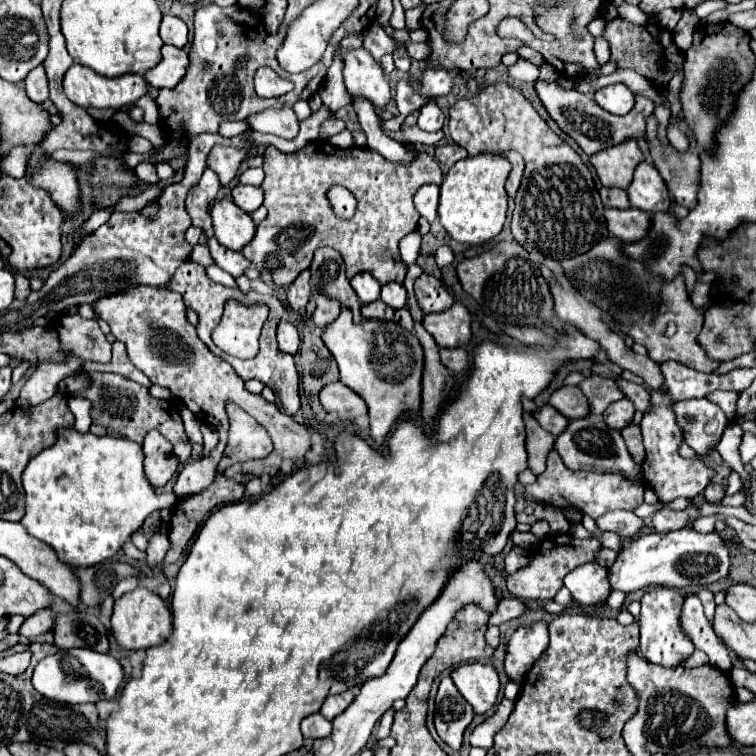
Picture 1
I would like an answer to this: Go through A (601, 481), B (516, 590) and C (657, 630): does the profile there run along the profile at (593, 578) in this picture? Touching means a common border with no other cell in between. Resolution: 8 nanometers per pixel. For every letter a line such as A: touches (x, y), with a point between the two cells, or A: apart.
A: apart
B: touches (575, 568)
C: apart

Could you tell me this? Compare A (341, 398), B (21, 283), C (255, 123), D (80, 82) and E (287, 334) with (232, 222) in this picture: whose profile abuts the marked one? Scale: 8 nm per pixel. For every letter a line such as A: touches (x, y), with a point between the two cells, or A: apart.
A: apart
B: apart
C: apart
D: apart
E: apart

